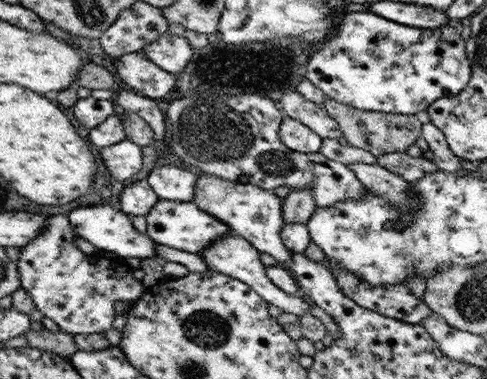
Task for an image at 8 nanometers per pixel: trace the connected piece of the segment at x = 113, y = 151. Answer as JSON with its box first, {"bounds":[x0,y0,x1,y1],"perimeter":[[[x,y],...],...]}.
{"bounds":[98,139,142,180],"perimeter":[[[125,139],[100,149],[98,156],[114,180],[126,180],[142,166],[141,148]]]}

